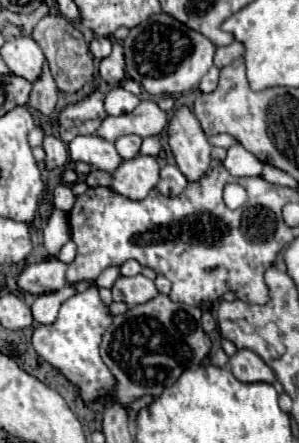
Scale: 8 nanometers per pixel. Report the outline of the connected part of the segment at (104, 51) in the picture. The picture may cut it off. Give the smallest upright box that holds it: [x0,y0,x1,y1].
[89,37,113,59]

